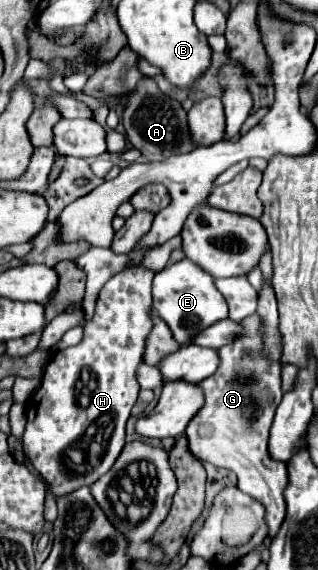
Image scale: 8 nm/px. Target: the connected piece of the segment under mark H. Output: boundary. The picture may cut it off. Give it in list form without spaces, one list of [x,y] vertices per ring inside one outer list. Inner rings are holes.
[[[135,265],[127,267],[105,283],[105,287],[101,289],[101,299],[97,299],[93,319],[83,323],[83,339],[73,347],[57,351],[43,373],[41,387],[35,391],[31,405],[27,405],[27,429],[23,435],[23,449],[33,467],[51,483],[55,497],[71,493],[81,485],[95,483],[103,473],[111,469],[125,445],[125,423],[141,389],[137,383],[137,369],[143,363],[145,343],[149,331],[153,329],[151,289],[155,275],[155,271]],[[75,449],[81,449],[83,457],[73,457],[75,461],[71,461],[71,453]]]

